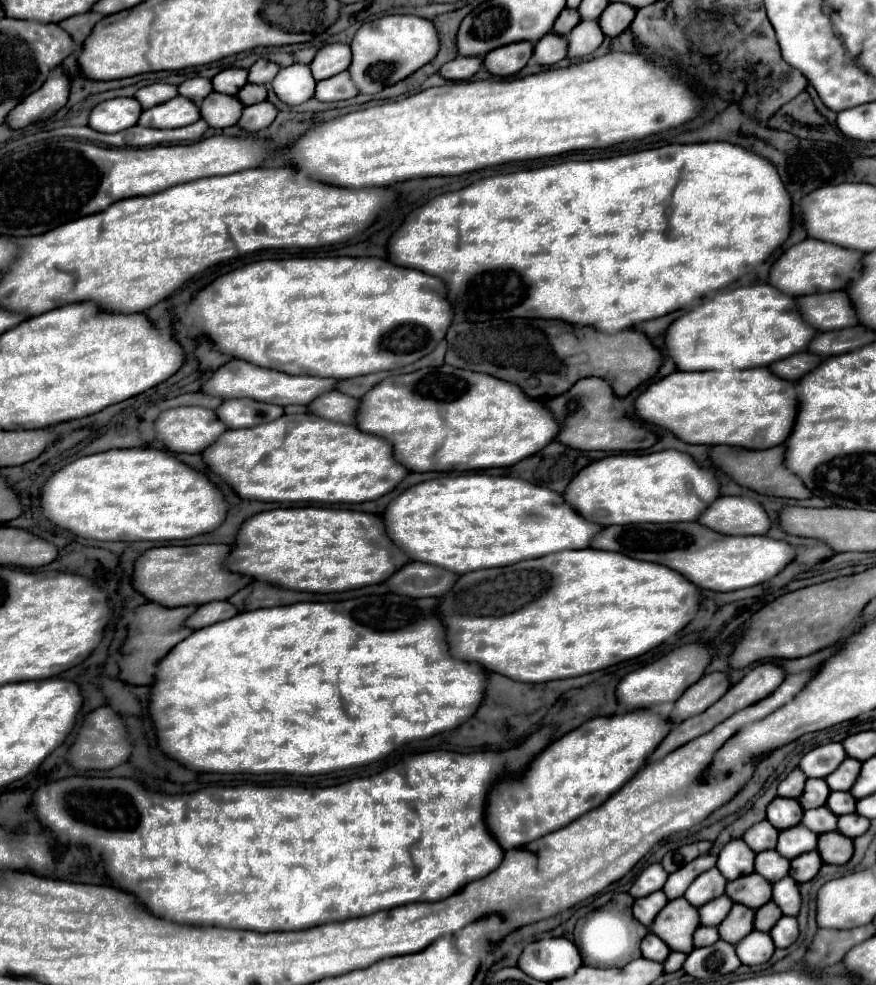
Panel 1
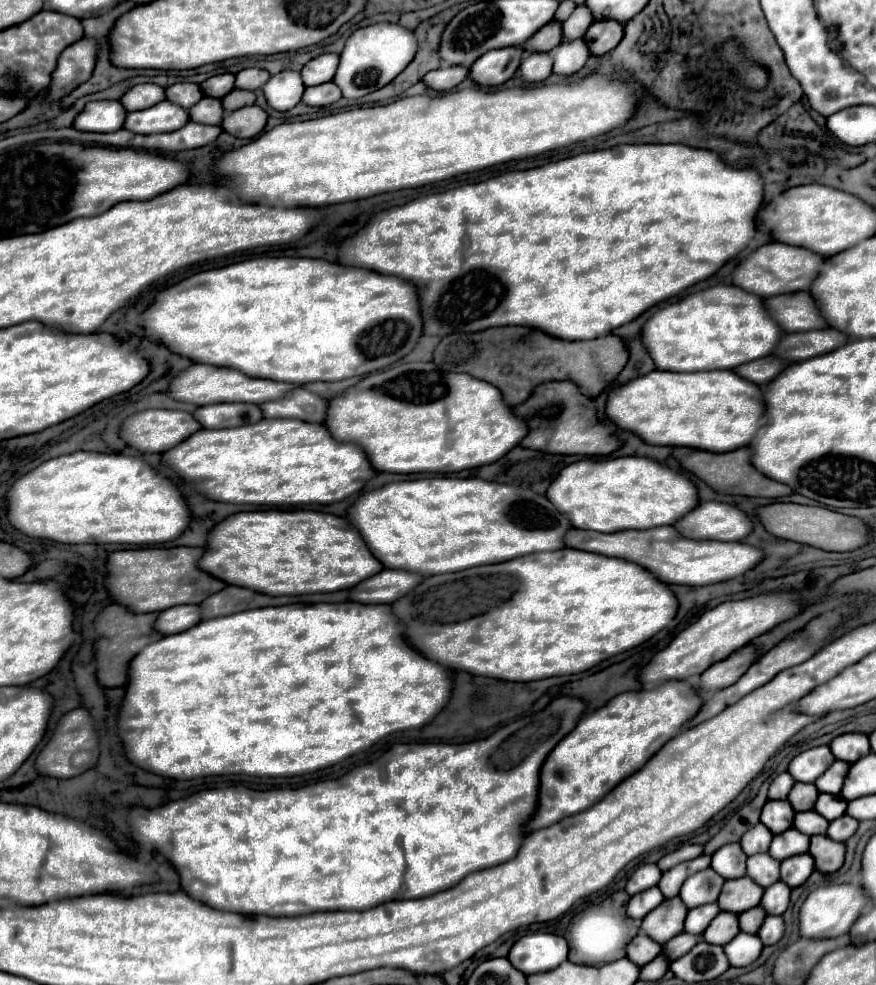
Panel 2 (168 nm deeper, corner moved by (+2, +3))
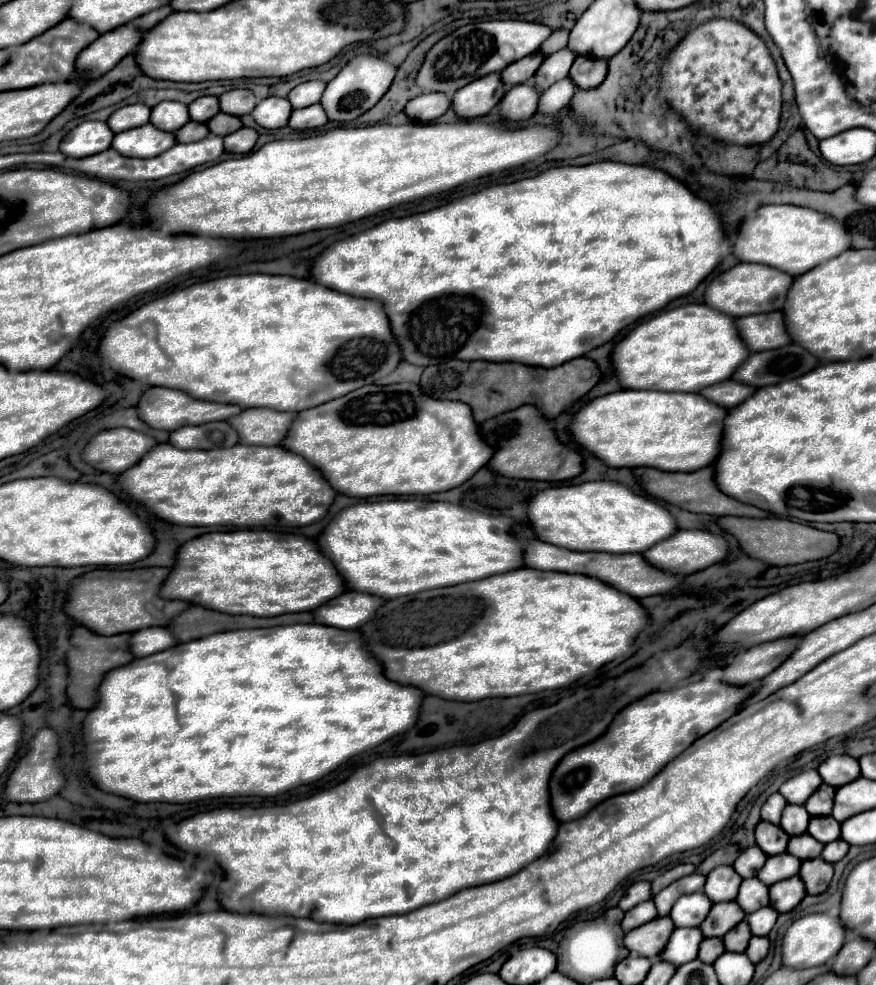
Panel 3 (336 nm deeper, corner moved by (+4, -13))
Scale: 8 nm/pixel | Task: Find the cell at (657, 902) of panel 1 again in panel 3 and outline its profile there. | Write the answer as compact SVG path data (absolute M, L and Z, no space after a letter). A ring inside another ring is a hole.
M646 900L644 904L638 904L636 908L628 910L624 914L624 920L622 920L622 930L624 932L630 932L642 924L646 924L648 920L654 920L658 914L656 914L656 906L652 900Z

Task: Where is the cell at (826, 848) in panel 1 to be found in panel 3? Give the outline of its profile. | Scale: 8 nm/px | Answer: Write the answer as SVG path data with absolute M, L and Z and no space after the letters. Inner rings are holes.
M822 858L804 860L802 866L800 866L800 872L798 872L798 876L802 878L808 894L822 894L828 888L832 874L834 874L832 864L824 862Z

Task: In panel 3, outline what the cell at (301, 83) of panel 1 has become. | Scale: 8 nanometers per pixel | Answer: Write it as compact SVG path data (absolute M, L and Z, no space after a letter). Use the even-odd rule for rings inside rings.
M276 96L262 100L252 112L256 124L268 130L284 128L288 124L290 114L292 114L292 106L288 104L288 98L276 98Z

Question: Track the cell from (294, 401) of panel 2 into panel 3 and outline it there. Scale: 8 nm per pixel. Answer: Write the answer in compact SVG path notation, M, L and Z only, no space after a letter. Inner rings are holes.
M248 408L248 410L242 410L236 416L230 416L226 422L232 424L232 428L236 428L238 436L240 436L238 444L248 444L248 446L276 446L286 436L292 420L294 420L292 412L278 412L278 410L270 410L270 408Z

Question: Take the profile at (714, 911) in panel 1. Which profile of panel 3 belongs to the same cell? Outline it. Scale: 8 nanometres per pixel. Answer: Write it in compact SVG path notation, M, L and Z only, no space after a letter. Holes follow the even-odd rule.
M678 928L672 932L664 952L660 952L660 960L668 960L670 964L682 966L698 956L698 946L704 940L698 928Z

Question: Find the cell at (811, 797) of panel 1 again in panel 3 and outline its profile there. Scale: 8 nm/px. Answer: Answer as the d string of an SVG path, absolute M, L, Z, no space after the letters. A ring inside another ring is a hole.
M788 804L782 812L780 828L784 828L784 832L788 832L788 836L800 836L806 832L808 822L810 822L810 814L806 812L804 806Z

